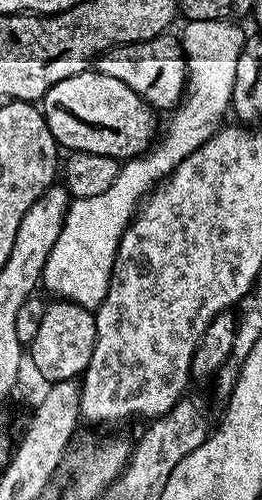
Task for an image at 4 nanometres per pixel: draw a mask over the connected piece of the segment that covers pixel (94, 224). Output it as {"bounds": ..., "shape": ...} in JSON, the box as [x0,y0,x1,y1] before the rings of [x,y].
{"bounds":[41,20,246,310],"shape":[[[236,20],[232,21],[189,21],[186,29],[179,33],[182,49],[185,50],[185,67],[187,70],[187,92],[180,106],[172,110],[169,126],[164,126],[163,136],[152,147],[145,150],[140,157],[130,157],[121,165],[121,174],[103,191],[103,195],[94,197],[78,197],[70,200],[69,210],[65,216],[63,231],[59,231],[59,239],[55,239],[55,247],[51,247],[51,255],[47,255],[45,269],[41,272],[44,288],[53,292],[54,298],[73,301],[84,309],[96,310],[109,290],[109,280],[113,274],[115,255],[119,247],[119,239],[125,234],[125,228],[133,220],[139,203],[144,201],[169,174],[191,155],[207,139],[217,134],[222,128],[227,114],[233,104],[233,88],[235,87],[235,66],[239,64],[239,55],[243,51],[246,30],[240,29]]]}

